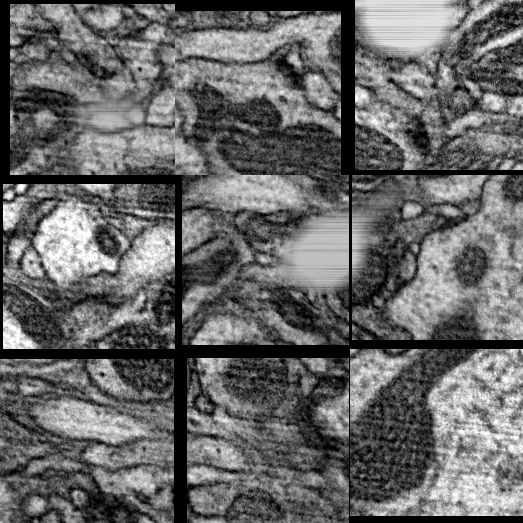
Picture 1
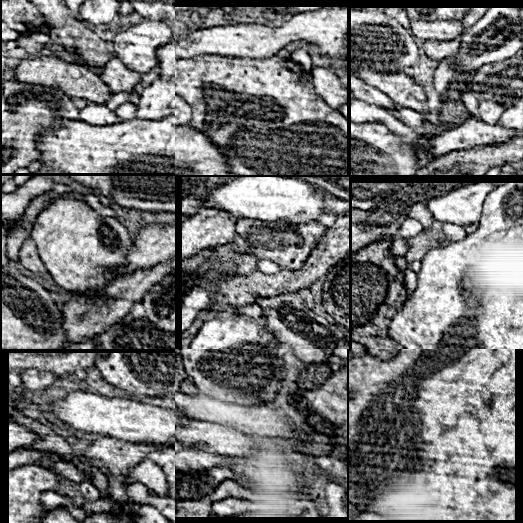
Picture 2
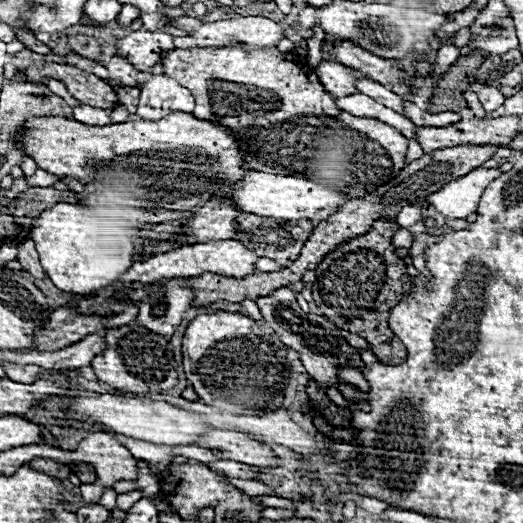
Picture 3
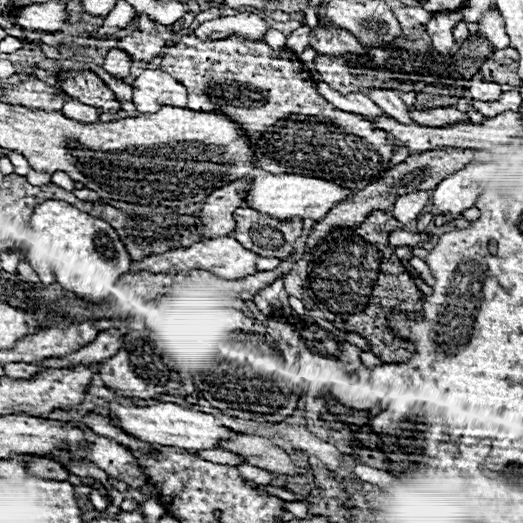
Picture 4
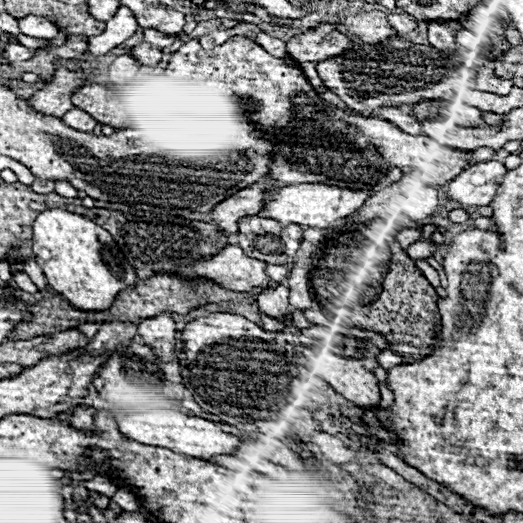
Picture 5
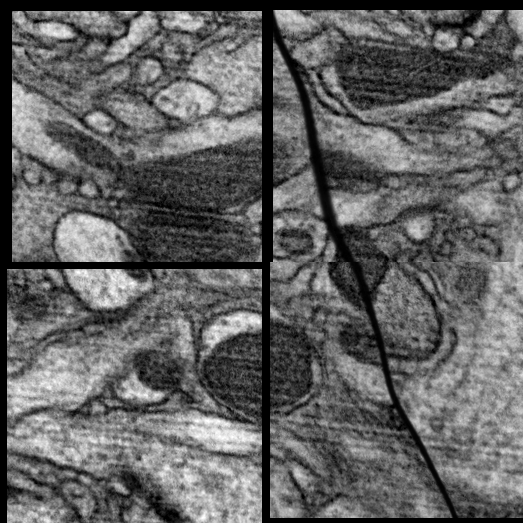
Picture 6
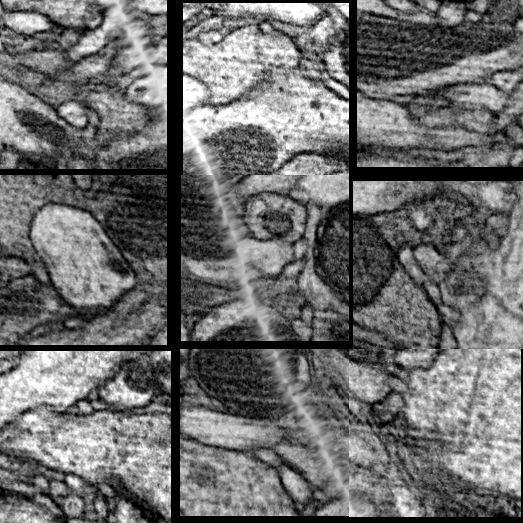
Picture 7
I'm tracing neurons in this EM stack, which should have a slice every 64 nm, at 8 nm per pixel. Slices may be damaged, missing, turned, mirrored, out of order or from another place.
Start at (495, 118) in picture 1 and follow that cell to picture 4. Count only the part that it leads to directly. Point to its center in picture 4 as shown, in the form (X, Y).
(498, 130)

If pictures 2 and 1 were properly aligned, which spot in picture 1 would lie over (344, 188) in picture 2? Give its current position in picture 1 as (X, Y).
(344, 182)

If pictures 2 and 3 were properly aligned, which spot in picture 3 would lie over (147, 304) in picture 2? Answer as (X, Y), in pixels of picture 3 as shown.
(145, 303)

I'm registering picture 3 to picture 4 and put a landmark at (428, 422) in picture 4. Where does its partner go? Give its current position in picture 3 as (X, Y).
(422, 420)

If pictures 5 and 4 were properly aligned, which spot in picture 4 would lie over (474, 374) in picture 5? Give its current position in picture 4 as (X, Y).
(465, 378)

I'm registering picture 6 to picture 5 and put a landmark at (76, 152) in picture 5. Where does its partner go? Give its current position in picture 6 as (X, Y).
(98, 154)

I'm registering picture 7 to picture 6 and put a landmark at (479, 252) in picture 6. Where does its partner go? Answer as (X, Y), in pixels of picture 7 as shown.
(480, 241)

